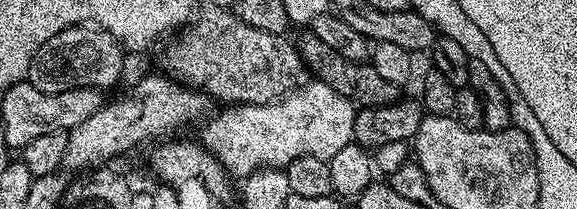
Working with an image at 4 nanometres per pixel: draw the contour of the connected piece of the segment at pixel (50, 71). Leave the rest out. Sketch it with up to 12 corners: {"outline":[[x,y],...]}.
{"outline":[[92,27],[39,46],[27,83],[47,94],[106,90],[121,45]]}

